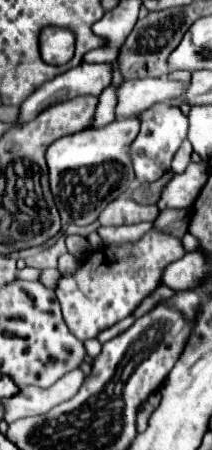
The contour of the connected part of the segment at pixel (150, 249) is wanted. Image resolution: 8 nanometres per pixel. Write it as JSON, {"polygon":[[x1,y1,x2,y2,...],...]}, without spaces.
{"polygon":[[151,227,139,241,123,245,103,245,87,255,75,273,63,275,57,281,55,293,63,309,69,331,79,339,93,339,103,329,131,315,145,297,149,297,163,279,163,271,169,263,185,255,185,247,179,237]]}

